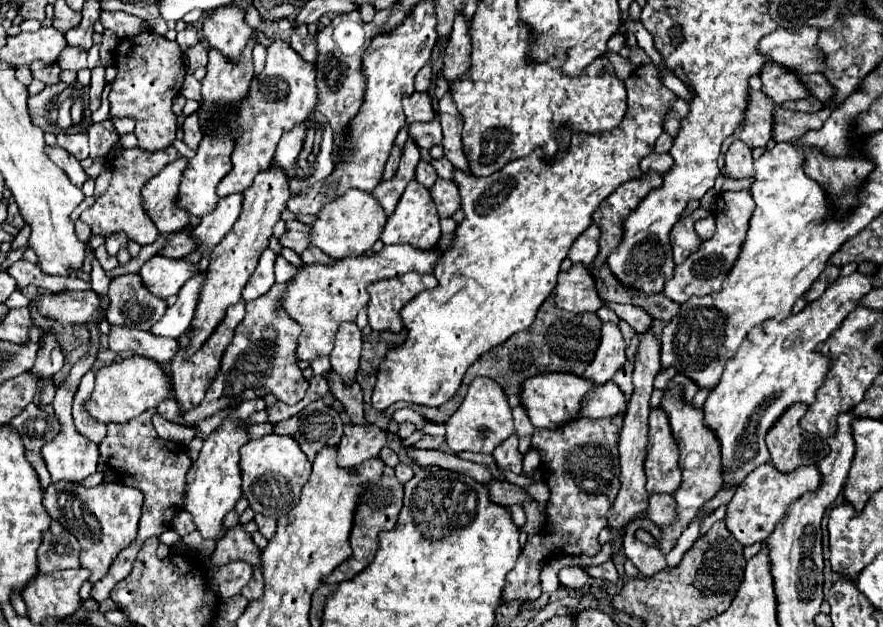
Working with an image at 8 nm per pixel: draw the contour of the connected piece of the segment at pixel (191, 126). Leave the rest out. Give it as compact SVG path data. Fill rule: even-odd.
M190 115L186 117L184 121L184 139L182 139L188 147L192 149L198 149L198 143L202 141L202 133L200 133L200 127L198 127L198 115Z

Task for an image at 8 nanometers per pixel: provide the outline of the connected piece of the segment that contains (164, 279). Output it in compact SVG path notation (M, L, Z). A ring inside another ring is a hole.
M154 255L152 259L148 259L142 269L142 281L148 287L150 293L154 293L156 297L170 297L176 295L180 291L180 287L198 273L198 265L186 261L166 261L166 257Z

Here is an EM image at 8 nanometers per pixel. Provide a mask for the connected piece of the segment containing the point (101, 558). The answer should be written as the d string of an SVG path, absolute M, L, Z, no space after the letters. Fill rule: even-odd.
M52 483L44 491L44 507L52 519L60 521L80 541L80 565L92 571L88 581L96 583L108 573L116 555L136 539L142 493L122 483L100 483L94 489L76 483Z

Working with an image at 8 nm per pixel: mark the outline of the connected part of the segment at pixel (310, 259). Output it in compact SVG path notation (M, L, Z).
M306 247L306 249L300 253L300 257L302 257L306 263L314 263L314 261L320 261L320 263L334 263L332 257L328 259L328 257L320 255L318 249L312 249L312 247Z

